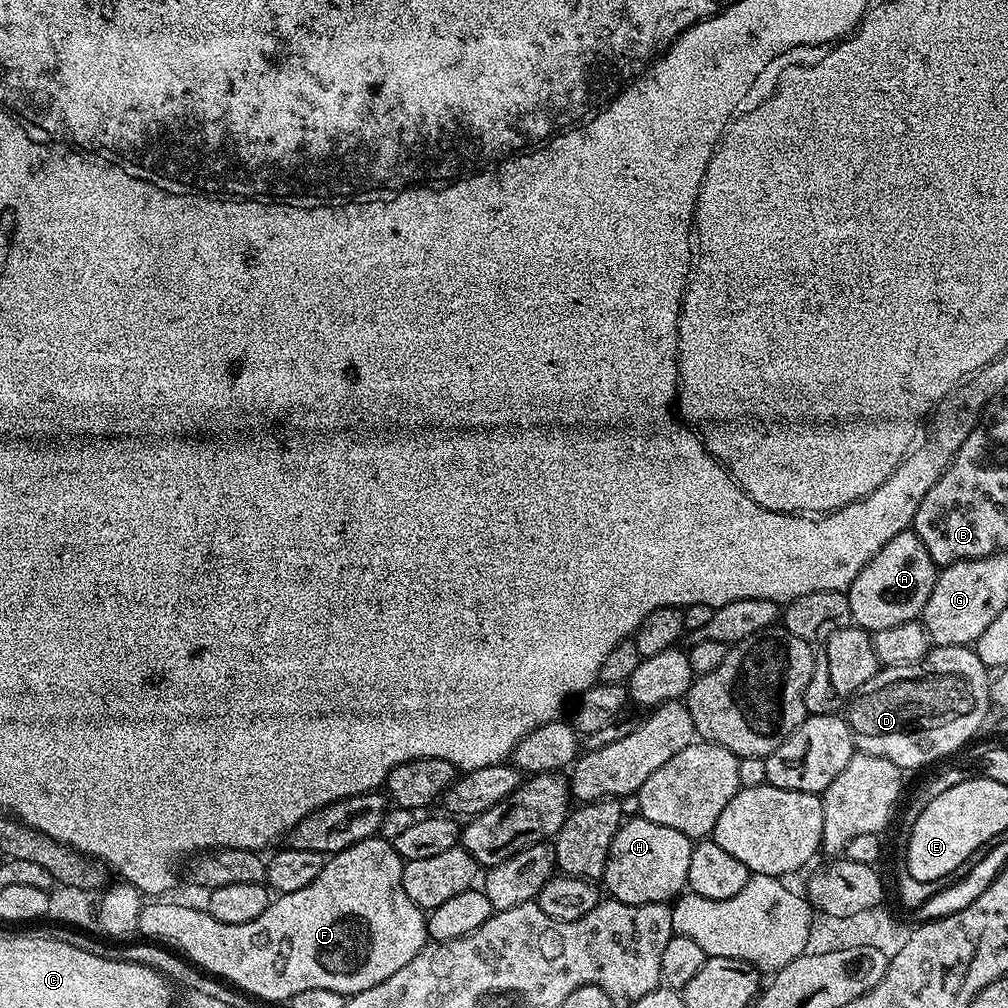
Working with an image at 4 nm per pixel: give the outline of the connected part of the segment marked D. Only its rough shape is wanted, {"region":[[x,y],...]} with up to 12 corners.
{"region":[[968,646],[881,667],[846,708],[856,752],[924,768],[990,709]]}

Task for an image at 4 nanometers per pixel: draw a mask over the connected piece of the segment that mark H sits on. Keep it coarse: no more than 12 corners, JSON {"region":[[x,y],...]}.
{"region":[[625,819],[602,877],[627,904],[685,891],[693,837]]}

